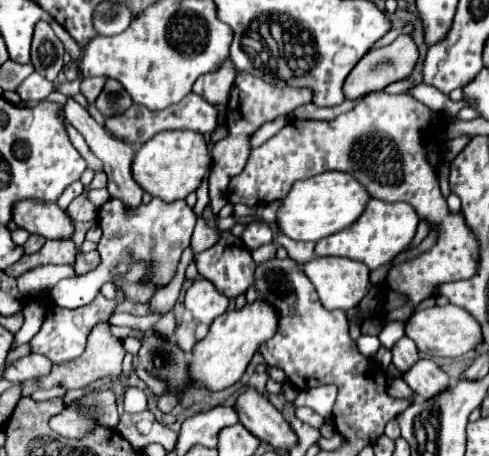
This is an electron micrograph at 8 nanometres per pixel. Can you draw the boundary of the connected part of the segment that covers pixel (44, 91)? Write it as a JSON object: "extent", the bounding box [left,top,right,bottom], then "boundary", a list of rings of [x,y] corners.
{"extent":[16,73,52,101],"boundary":[[[32,73],[16,87],[16,93],[20,95],[22,101],[28,101],[28,99],[30,101],[42,101],[52,93],[52,83],[48,79],[44,79],[42,75]]]}

